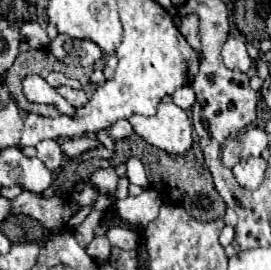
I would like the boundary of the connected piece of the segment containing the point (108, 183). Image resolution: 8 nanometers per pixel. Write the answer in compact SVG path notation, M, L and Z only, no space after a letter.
M100 168L96 170L92 176L92 182L104 192L104 194L114 194L116 190L116 184L118 184L118 174L116 174L116 168Z

